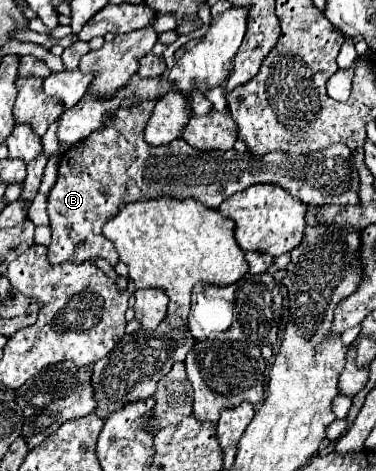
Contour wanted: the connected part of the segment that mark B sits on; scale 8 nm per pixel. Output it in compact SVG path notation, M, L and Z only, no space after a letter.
M145 99L133 107L119 107L115 115L109 117L109 121L101 129L93 131L87 139L79 141L77 145L71 145L61 155L57 181L47 199L47 213L51 219L51 231L53 231L51 245L47 247L47 259L51 265L59 265L65 261L85 263L85 261L105 259L115 267L119 261L119 255L113 243L101 233L101 229L109 219L117 215L119 207L139 201L139 199L155 199L155 197L167 197L167 195L175 199L193 197L205 207L217 209L223 199L239 191L245 191L247 187L255 183L273 183L289 191L293 197L297 197L305 205L325 205L325 203L355 205L359 203L359 197L357 197L359 175L353 165L353 155L349 147L345 147L343 143L335 143L327 147L325 151L313 153L311 157L295 159L295 165L293 165L293 159L289 159L289 155L281 151L273 151L273 153L257 155L257 157L249 153L239 155L233 149L231 151L197 151L195 147L189 147L189 143L185 143L183 139L171 141L163 147L149 147L143 139L143 129L145 129L145 119L149 119L149 111L153 111L155 107L155 101L157 99Z

